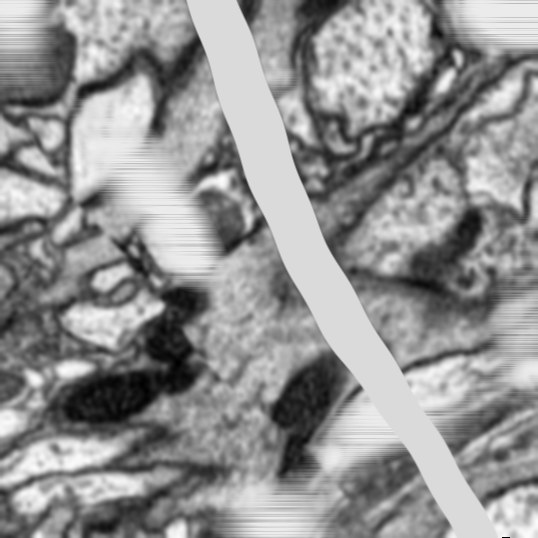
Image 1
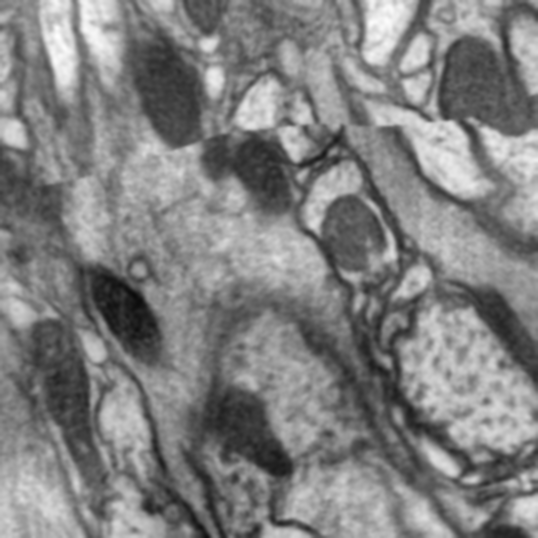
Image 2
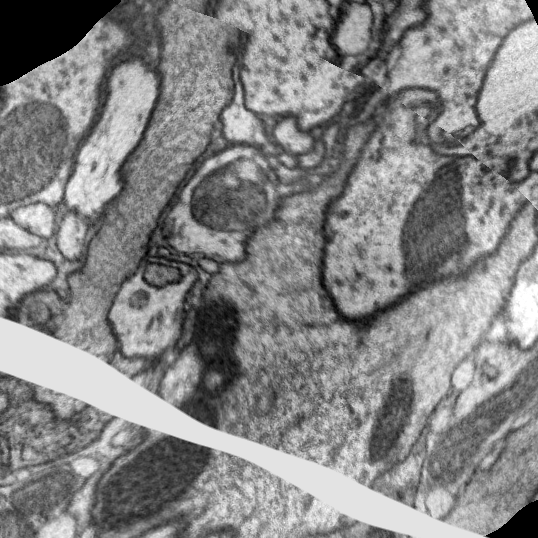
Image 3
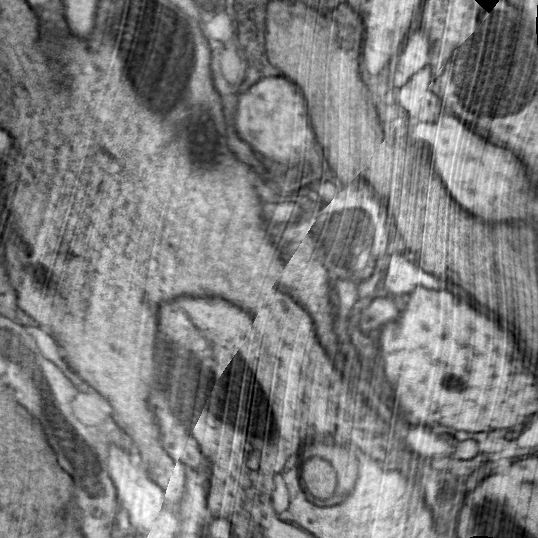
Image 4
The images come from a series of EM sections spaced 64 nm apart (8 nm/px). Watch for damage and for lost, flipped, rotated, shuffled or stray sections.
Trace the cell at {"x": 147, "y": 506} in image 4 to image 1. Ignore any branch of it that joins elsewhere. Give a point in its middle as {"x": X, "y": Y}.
{"x": 438, "y": 384}

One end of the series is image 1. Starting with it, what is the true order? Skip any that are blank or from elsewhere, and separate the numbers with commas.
1, 2, 3, 4

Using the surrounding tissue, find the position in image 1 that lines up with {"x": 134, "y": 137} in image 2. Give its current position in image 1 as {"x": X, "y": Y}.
{"x": 154, "y": 427}

